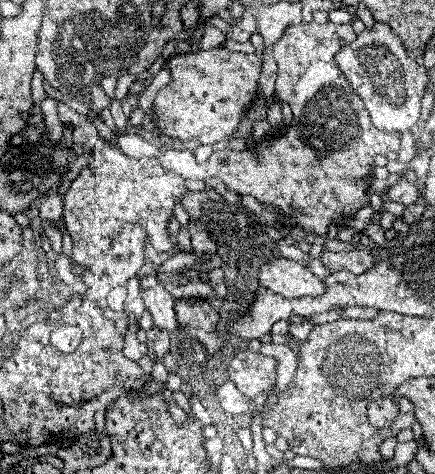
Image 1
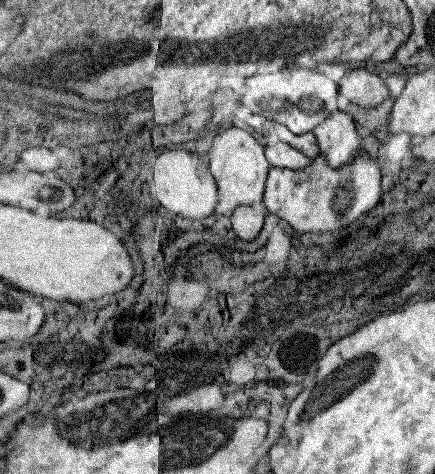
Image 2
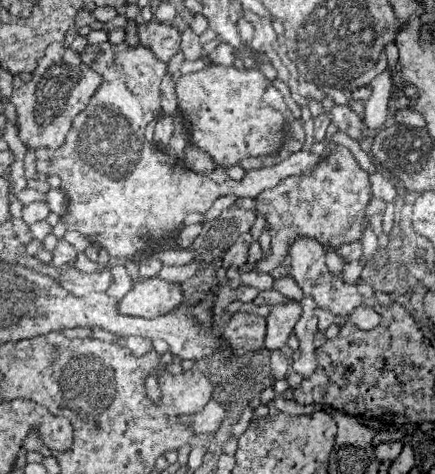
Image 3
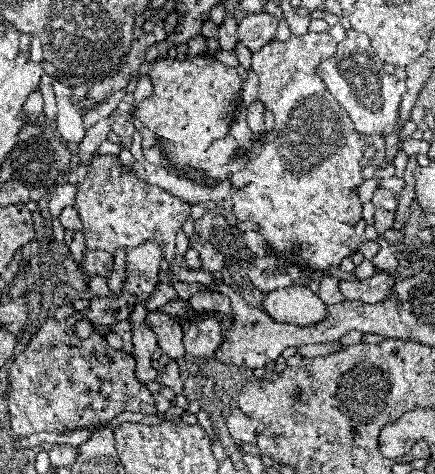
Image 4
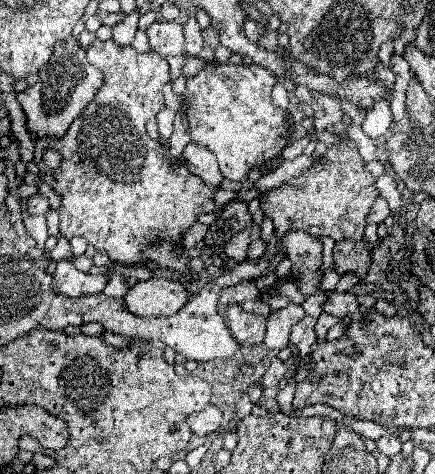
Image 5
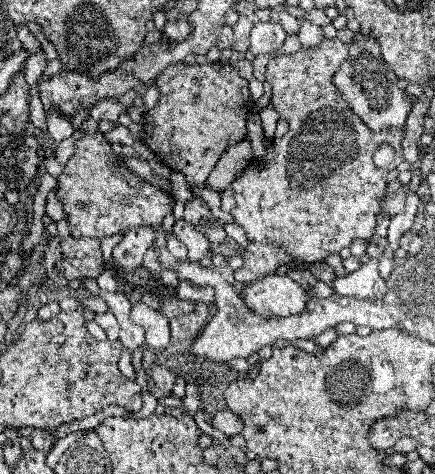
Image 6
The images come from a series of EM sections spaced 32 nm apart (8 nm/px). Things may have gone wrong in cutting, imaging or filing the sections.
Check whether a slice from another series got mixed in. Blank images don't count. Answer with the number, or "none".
2

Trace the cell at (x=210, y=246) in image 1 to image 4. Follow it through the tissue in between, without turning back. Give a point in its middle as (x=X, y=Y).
(x=213, y=261)

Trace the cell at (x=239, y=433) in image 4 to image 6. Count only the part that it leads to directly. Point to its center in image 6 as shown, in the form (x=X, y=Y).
(x=230, y=424)

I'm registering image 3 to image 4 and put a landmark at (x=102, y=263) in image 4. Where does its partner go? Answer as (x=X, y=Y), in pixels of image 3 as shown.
(x=346, y=253)

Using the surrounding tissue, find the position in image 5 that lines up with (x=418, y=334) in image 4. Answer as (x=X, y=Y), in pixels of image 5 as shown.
(x=30, y=326)

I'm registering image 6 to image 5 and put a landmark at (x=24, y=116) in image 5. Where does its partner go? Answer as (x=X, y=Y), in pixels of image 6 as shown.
(x=410, y=116)

